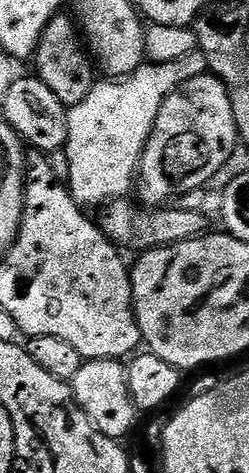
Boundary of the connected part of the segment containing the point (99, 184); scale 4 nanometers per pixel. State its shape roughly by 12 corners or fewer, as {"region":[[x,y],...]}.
{"region":[[199,49],[99,79],[67,109],[66,184],[123,199],[162,104],[209,71]]}

